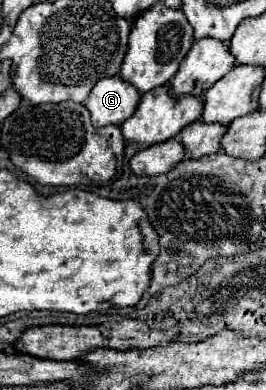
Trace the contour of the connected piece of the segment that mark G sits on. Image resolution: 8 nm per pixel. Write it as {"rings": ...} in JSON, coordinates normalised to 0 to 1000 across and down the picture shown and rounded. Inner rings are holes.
{"rings":[[[447,192],[395,197],[357,213],[335,238],[327,279],[357,326],[455,321],[508,290],[530,238],[492,223],[485,208],[462,208]]]}

